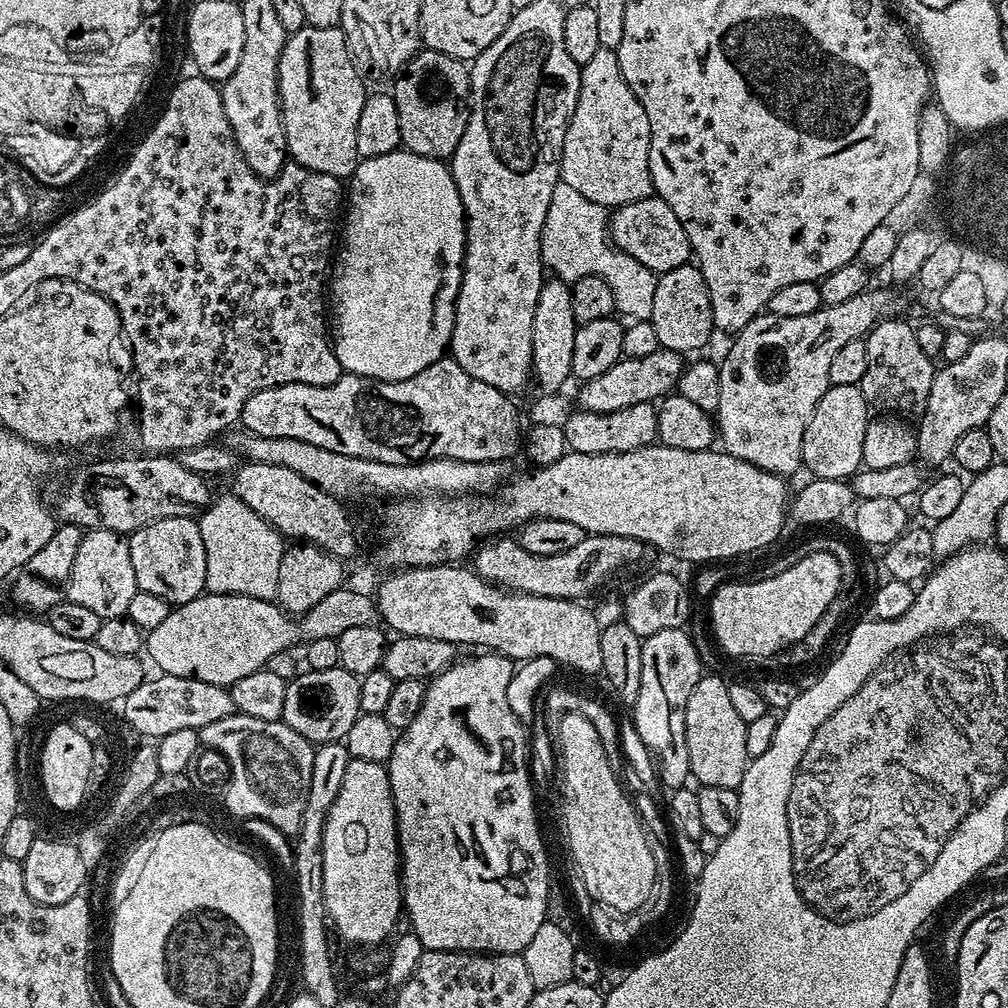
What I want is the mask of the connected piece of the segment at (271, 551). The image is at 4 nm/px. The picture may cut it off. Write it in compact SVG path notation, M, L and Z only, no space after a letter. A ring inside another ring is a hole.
M231 494L219 496L217 495L198 516L202 542L206 546L205 589L214 594L238 594L275 601L278 590L278 565L282 562L282 554L286 547L285 537L275 528L271 528L261 516L254 514L254 510L250 510L250 506L246 506L246 502L242 502L238 497Z

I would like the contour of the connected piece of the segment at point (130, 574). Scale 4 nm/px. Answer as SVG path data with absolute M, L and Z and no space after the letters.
M105 528L85 531L78 554L74 554L74 566L66 589L67 603L86 606L86 610L94 610L101 620L109 620L127 613L130 598L134 598L137 590L128 536Z

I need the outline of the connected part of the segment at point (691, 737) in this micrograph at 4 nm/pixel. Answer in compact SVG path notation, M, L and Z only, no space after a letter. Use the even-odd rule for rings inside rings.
M701 675L698 686L690 694L686 701L686 754L690 754L691 779L697 780L697 785L709 788L710 786L726 786L739 789L742 778L746 774L750 763L746 754L746 730L747 724L734 711L730 703L729 681L720 676Z

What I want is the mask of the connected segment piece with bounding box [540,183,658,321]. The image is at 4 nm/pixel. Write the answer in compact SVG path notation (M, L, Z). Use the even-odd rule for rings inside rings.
M556 184L554 198L550 198L550 210L546 210L540 239L540 257L544 260L544 267L553 277L569 286L583 276L601 276L610 290L614 290L616 312L621 317L632 316L628 318L633 321L652 320L656 310L654 298L657 273L614 247L608 230L609 219L609 209L590 202L571 186Z

